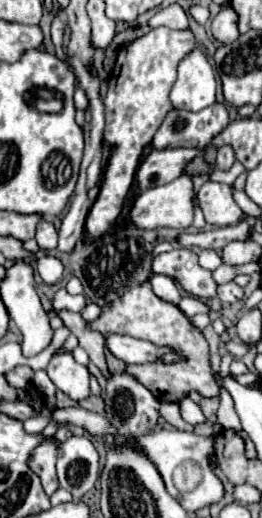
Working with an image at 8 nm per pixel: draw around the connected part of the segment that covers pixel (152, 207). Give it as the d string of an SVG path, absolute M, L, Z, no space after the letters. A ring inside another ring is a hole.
M180 176L170 184L140 192L128 214L130 224L142 230L162 226L190 228L194 220L192 178Z

